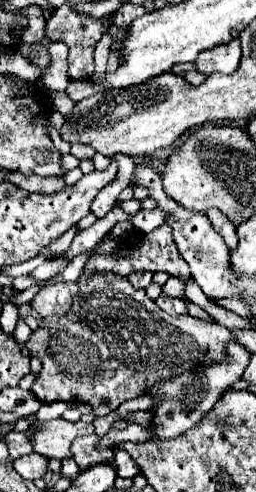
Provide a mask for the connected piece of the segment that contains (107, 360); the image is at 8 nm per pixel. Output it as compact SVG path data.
M96 273L92 277L82 275L78 287L80 295L74 299L68 317L42 319L40 327L26 343L30 355L38 355L42 361L42 371L32 385L32 393L42 403L88 403L92 405L96 417L108 415L110 411L118 409L120 403L144 393L148 385L192 371L200 363L214 361L220 357L220 353L224 353L224 341L236 341L234 335L218 323L206 323L190 315L170 317L152 299L146 297L146 291L134 289L126 277L116 273Z

